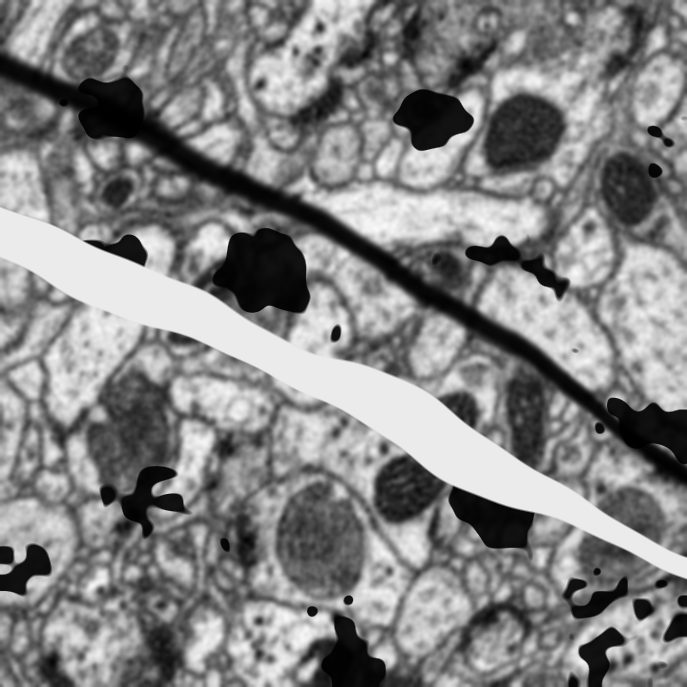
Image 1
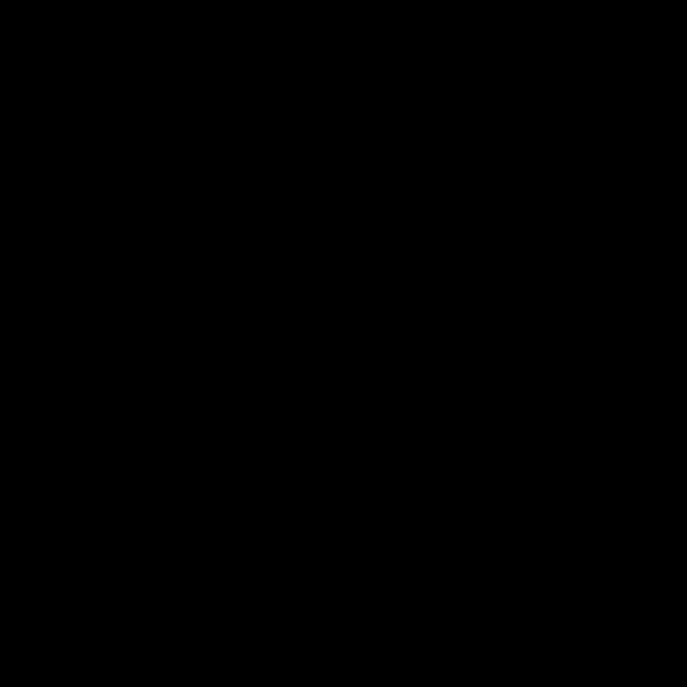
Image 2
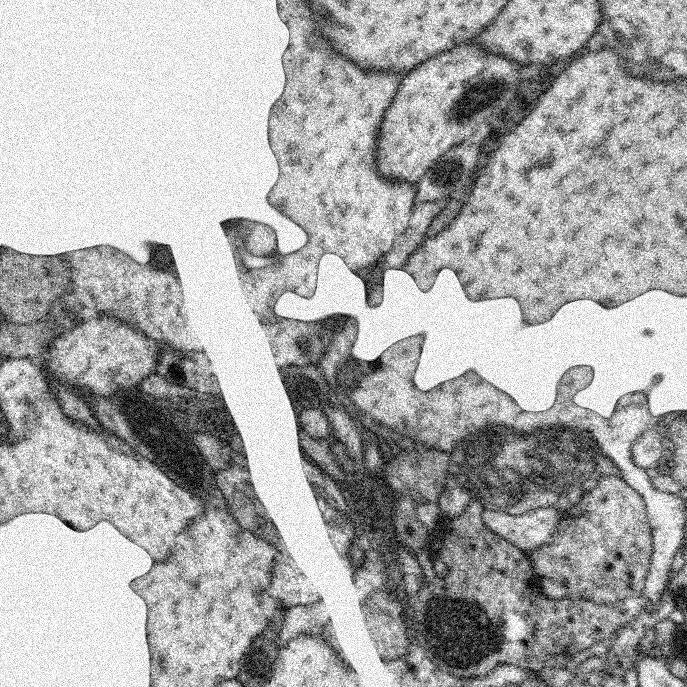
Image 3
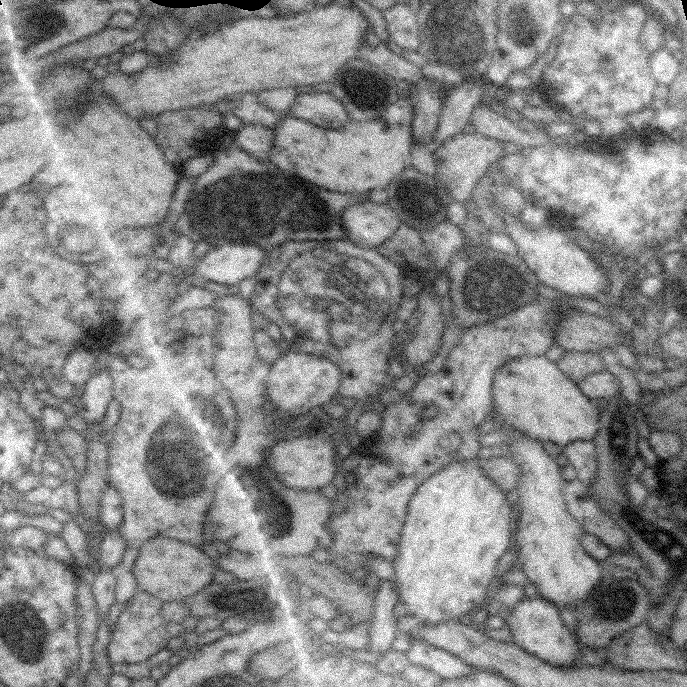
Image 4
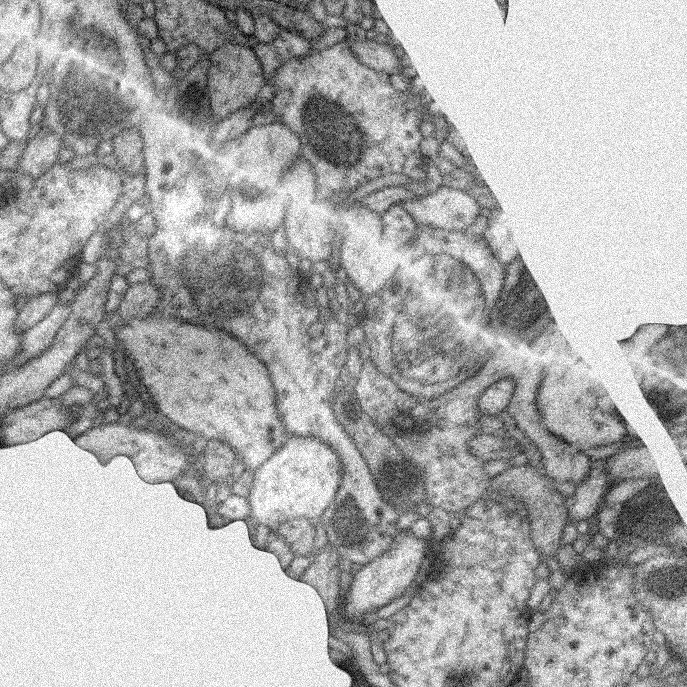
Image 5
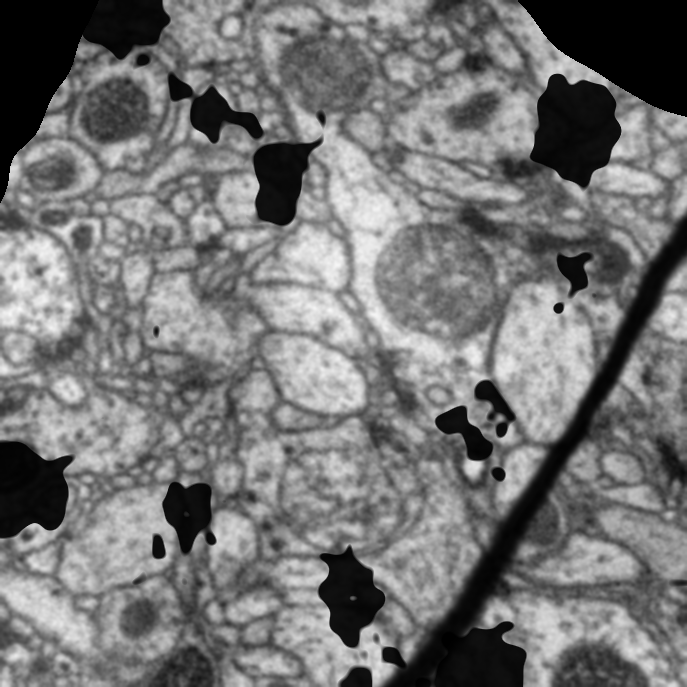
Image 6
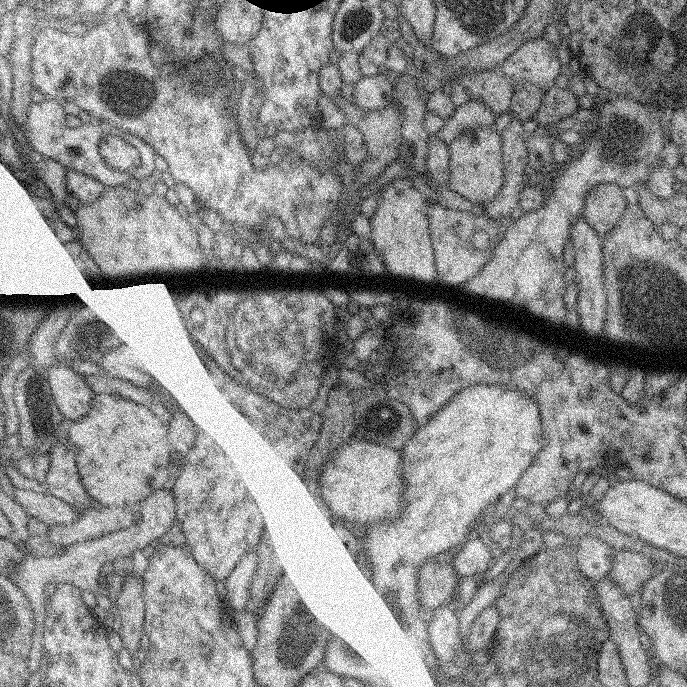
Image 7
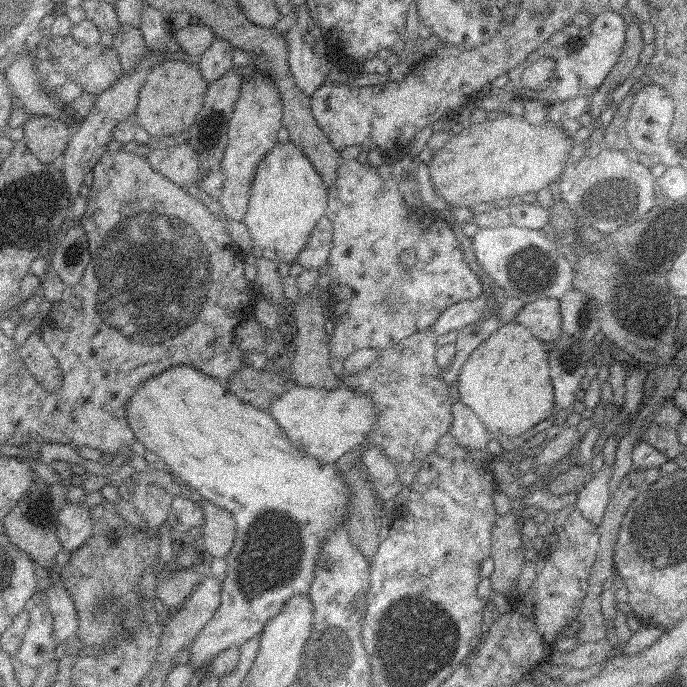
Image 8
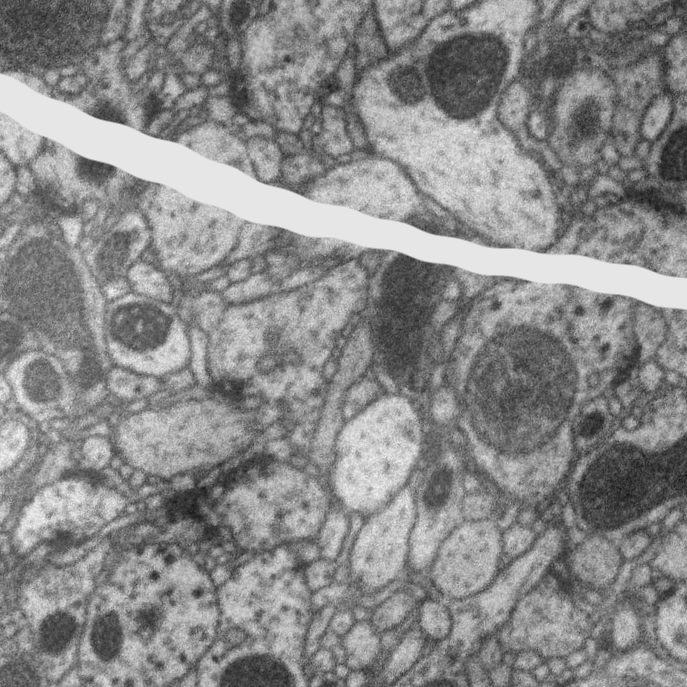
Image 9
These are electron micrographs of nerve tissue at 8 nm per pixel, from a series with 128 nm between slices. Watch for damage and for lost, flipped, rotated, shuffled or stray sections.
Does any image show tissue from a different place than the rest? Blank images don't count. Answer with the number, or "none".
3

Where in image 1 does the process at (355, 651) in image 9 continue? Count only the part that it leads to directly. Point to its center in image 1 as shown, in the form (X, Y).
(180, 567)

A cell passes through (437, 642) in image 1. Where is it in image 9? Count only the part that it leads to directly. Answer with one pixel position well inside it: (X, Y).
(465, 561)

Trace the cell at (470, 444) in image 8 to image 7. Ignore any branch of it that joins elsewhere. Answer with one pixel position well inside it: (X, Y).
(80, 566)

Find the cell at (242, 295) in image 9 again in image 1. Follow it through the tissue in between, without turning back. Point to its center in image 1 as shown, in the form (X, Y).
(29, 377)

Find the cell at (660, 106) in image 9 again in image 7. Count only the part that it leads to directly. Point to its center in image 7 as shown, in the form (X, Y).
(593, 559)

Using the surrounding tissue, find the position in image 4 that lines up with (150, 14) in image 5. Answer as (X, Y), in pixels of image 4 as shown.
(145, 673)

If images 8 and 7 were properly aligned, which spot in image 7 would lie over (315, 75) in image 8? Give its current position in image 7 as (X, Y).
(336, 153)

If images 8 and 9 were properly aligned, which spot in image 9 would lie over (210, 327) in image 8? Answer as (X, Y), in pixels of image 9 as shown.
(471, 329)

